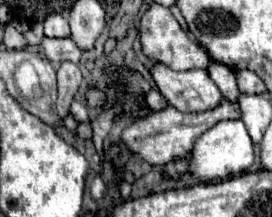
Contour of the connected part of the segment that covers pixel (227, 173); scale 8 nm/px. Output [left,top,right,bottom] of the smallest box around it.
[188,119,256,182]

